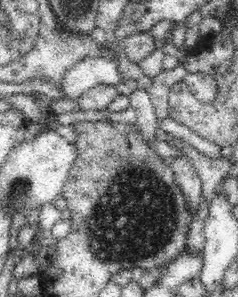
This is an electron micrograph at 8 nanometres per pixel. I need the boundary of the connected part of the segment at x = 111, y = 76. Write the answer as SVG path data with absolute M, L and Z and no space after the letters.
M87 56L79 60L63 75L60 89L64 98L77 100L79 96L83 96L85 92L89 92L89 89L99 84L115 87L122 81L117 65L117 58L106 56L97 56L97 58Z

